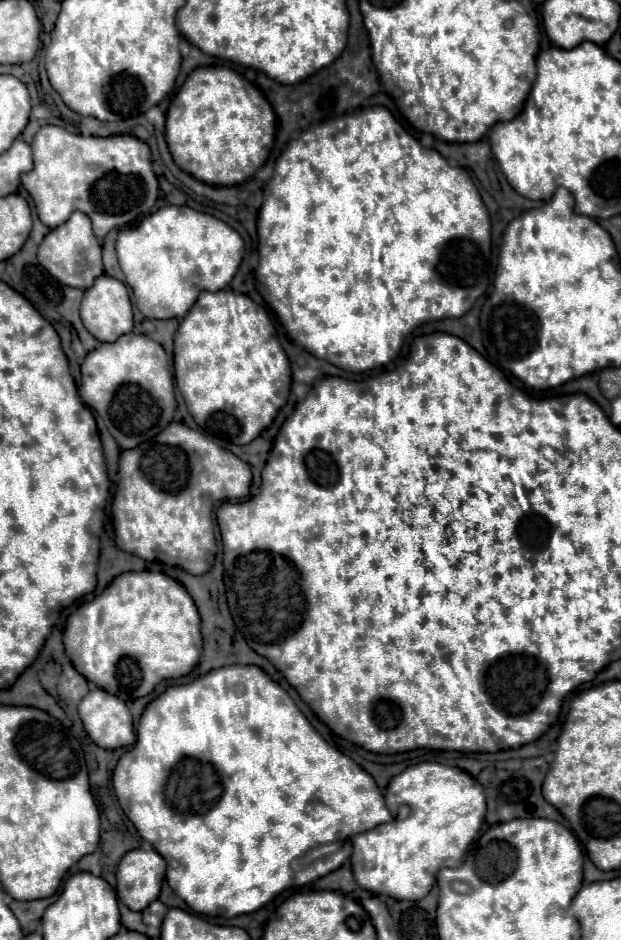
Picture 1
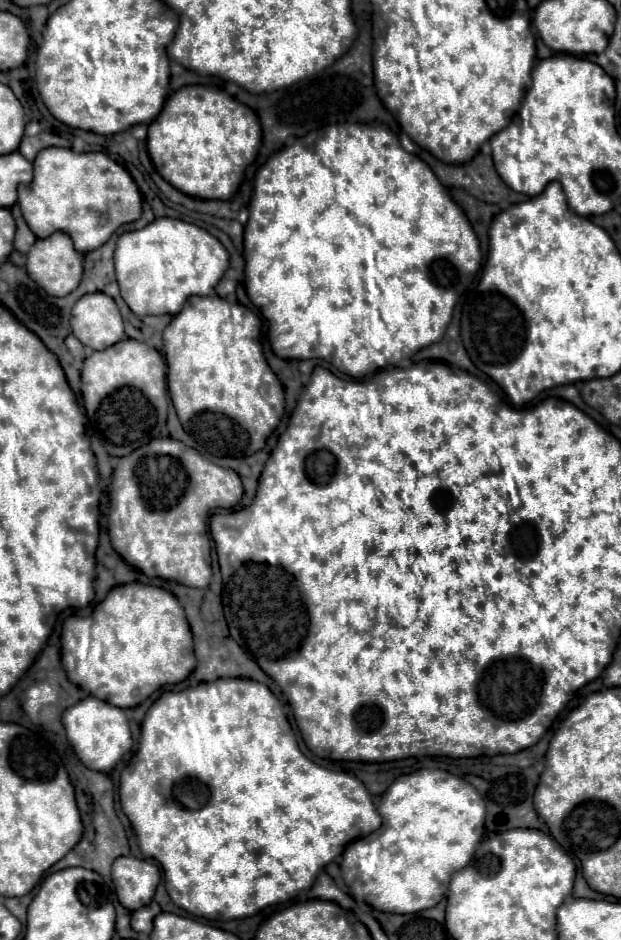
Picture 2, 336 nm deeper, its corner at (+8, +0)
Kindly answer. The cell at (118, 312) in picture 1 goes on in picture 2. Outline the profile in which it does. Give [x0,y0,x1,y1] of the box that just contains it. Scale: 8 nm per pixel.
[70,292,126,350]

